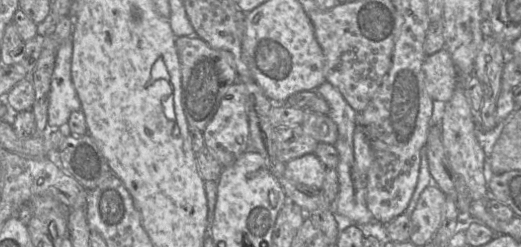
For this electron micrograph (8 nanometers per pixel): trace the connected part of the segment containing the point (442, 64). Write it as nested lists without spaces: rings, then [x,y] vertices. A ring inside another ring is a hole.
[[[441,49],[427,56],[422,70],[429,96],[437,102],[450,100],[458,85],[458,73],[448,51]]]

